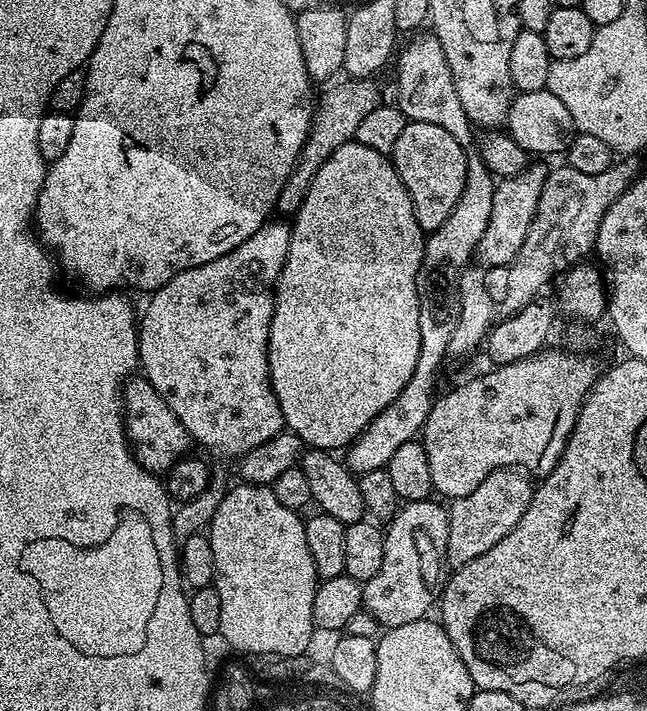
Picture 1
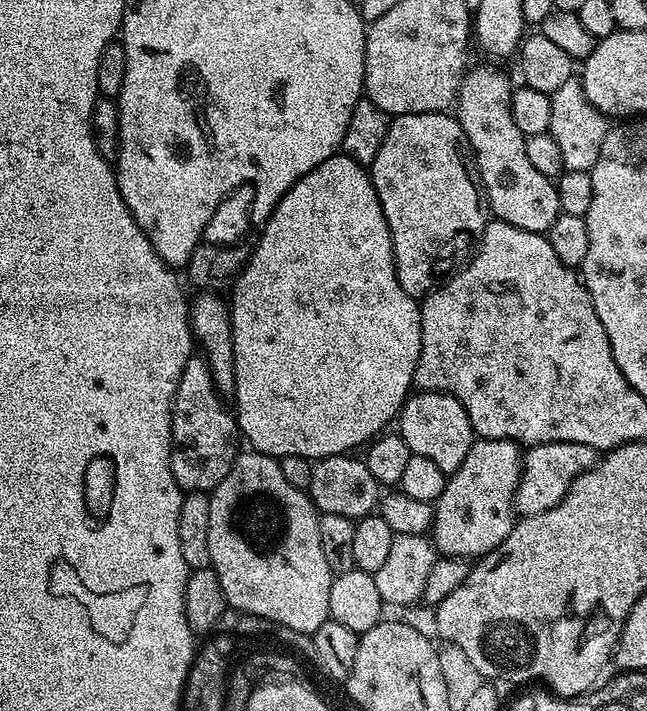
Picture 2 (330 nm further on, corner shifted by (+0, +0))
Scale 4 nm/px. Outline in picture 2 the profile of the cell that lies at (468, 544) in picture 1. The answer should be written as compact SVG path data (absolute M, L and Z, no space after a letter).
M550 442L549 444L531 445L523 453L520 466L520 481L516 487L515 509L520 516L542 514L562 500L570 486L583 472L596 465L598 453L590 446L578 442Z

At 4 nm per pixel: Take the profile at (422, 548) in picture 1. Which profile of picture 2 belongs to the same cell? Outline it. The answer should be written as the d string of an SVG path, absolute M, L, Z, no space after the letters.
M473 439L470 454L466 454L462 466L458 466L458 470L445 479L442 494L434 502L430 539L440 556L479 558L506 542L512 525L518 519L514 505L521 463L522 448L515 440Z

